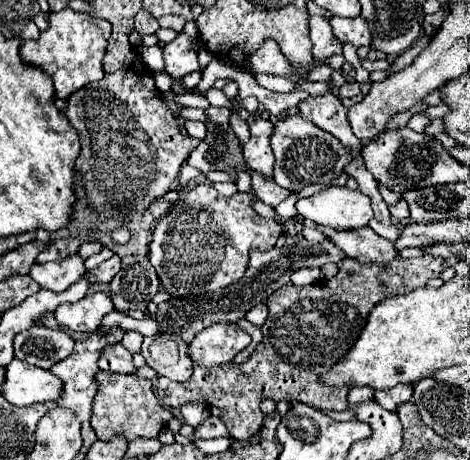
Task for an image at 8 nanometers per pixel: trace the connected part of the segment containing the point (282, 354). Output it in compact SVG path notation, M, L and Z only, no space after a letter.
M424 254L424 256L412 258L412 260L398 258L388 268L380 268L374 264L358 264L356 260L344 258L338 264L338 274L330 280L314 282L308 286L294 286L292 282L288 282L268 298L268 302L266 302L268 318L262 326L264 338L244 364L222 364L222 366L214 366L214 368L194 364L194 374L190 376L188 382L173 382L160 377L158 398L162 400L164 406L170 406L170 408L180 408L180 406L184 406L184 402L190 402L190 400L196 400L204 406L220 408L220 420L224 420L230 436L236 440L246 440L258 432L258 428L262 426L262 420L264 420L264 414L260 412L260 402L264 398L304 402L304 404L310 404L312 408L328 408L328 410L342 412L348 408L348 398L346 398L348 388L326 388L318 382L318 376L322 372L328 372L328 368L332 368L336 364L336 360L340 360L350 350L350 346L360 336L370 310L378 302L386 300L388 296L406 294L406 292L420 288L420 286L426 286L426 282L430 278L442 274L442 262L444 260L440 260L438 256Z

